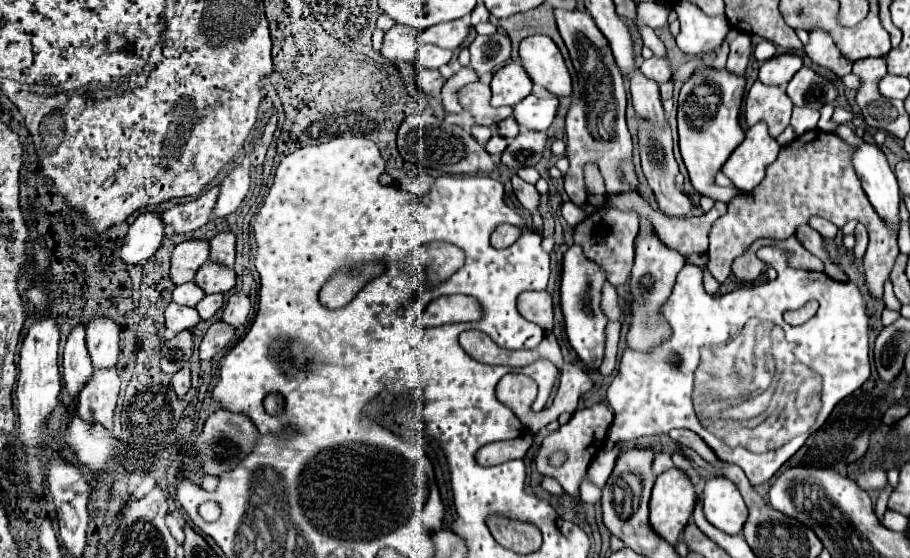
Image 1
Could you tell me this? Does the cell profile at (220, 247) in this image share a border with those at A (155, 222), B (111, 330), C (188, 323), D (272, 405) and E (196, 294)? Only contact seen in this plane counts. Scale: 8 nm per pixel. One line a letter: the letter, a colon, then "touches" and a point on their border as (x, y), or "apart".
A: apart
B: apart
C: apart
D: apart
E: apart

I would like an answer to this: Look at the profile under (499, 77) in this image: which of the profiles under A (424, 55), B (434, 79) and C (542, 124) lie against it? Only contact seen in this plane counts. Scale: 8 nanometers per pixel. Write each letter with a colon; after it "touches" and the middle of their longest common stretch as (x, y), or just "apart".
A: apart
B: apart
C: touches (521, 99)

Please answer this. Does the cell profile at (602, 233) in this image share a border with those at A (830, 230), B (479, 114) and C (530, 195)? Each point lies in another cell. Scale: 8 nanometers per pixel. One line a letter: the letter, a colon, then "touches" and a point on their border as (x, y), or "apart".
A: apart
B: apart
C: apart

